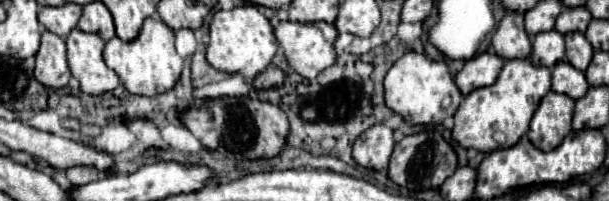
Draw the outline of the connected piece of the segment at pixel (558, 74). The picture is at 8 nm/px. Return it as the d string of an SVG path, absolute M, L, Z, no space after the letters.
M559 62L557 66L553 66L551 70L553 74L553 92L559 92L559 94L565 94L565 96L571 96L571 100L579 100L587 94L587 80L585 80L585 74L575 70L569 62Z

